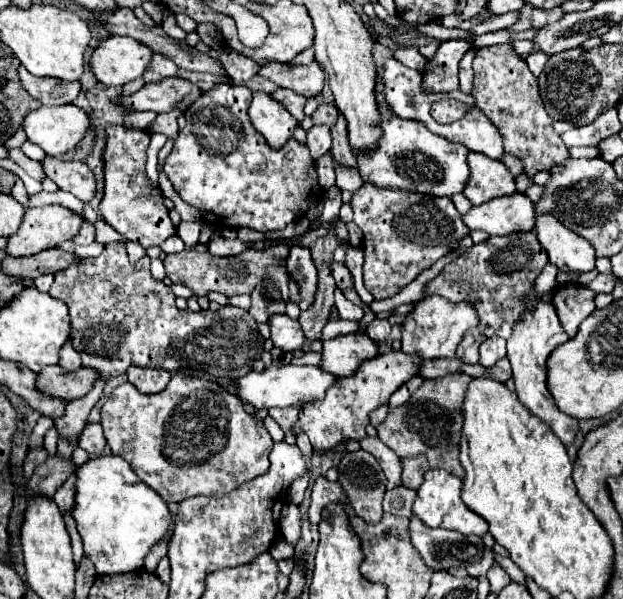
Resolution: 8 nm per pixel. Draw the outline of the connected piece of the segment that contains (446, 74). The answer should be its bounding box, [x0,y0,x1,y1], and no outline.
[423,40,471,92]

